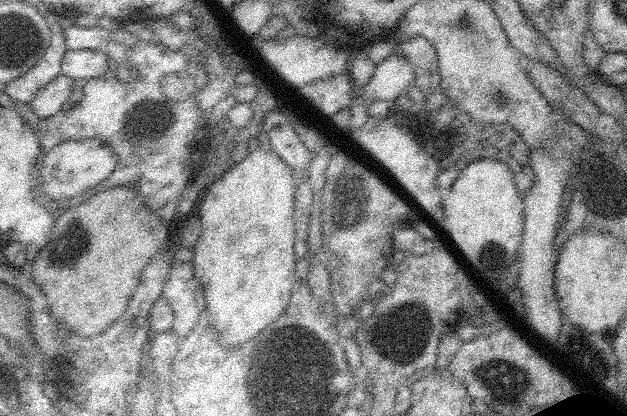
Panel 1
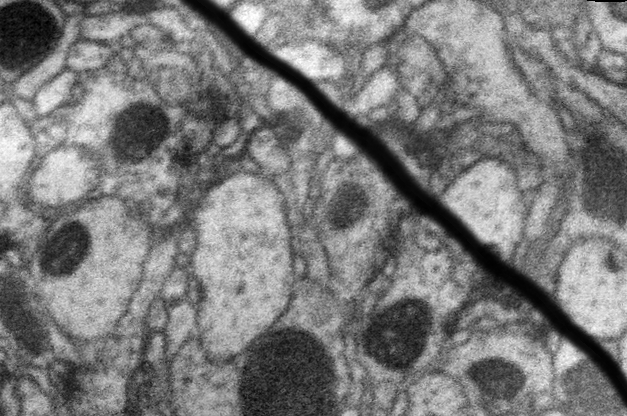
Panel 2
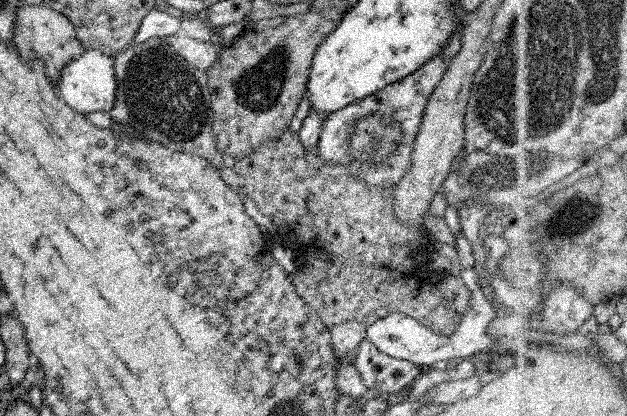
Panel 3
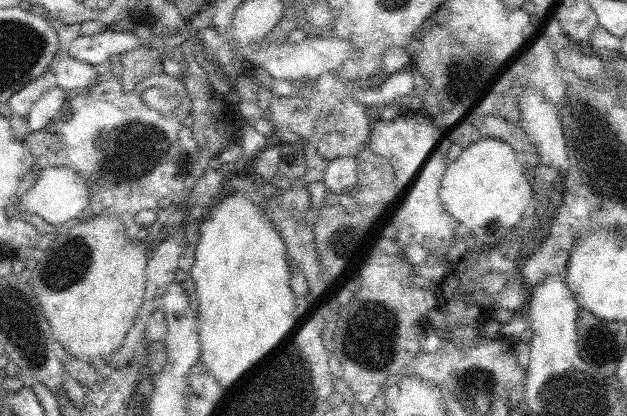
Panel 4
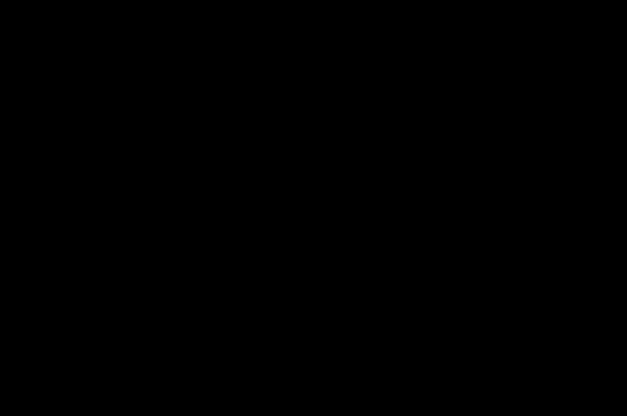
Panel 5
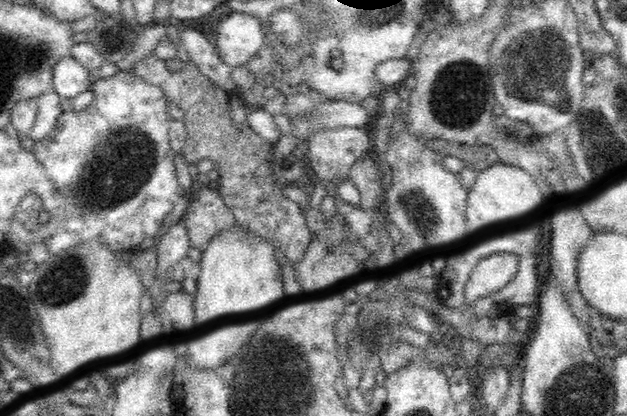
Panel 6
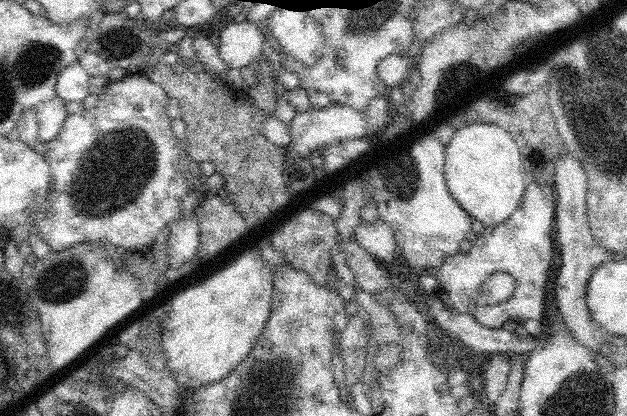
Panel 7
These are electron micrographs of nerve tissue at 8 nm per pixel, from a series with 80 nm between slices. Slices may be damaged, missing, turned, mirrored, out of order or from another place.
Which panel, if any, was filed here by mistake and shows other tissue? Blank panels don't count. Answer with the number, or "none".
3

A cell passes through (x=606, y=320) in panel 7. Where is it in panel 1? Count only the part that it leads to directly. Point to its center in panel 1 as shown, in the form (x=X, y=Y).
(x=594, y=275)

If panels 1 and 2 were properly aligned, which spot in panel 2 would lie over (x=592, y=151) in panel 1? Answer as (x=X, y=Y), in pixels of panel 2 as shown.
(x=596, y=149)

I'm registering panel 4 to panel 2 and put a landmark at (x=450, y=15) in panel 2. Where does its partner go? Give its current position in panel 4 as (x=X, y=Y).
(x=472, y=14)

